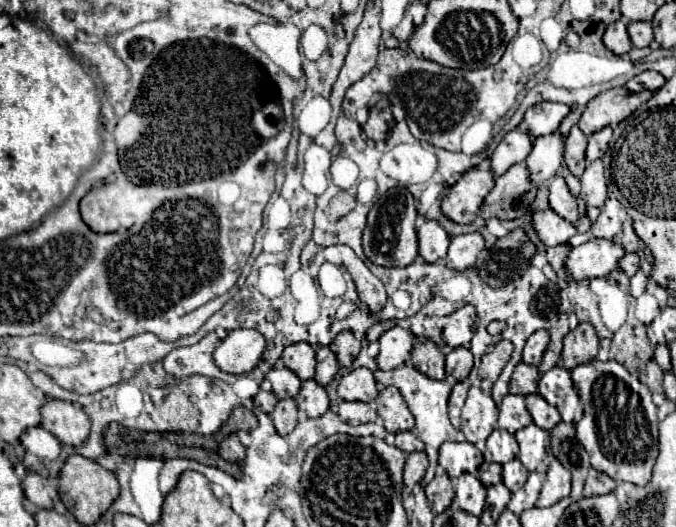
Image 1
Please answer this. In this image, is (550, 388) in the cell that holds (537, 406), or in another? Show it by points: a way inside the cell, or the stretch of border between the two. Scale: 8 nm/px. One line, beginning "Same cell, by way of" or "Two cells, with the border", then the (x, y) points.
Two cells, with the border (538, 393), (544, 397), (548, 404), (557, 408), (562, 421)

